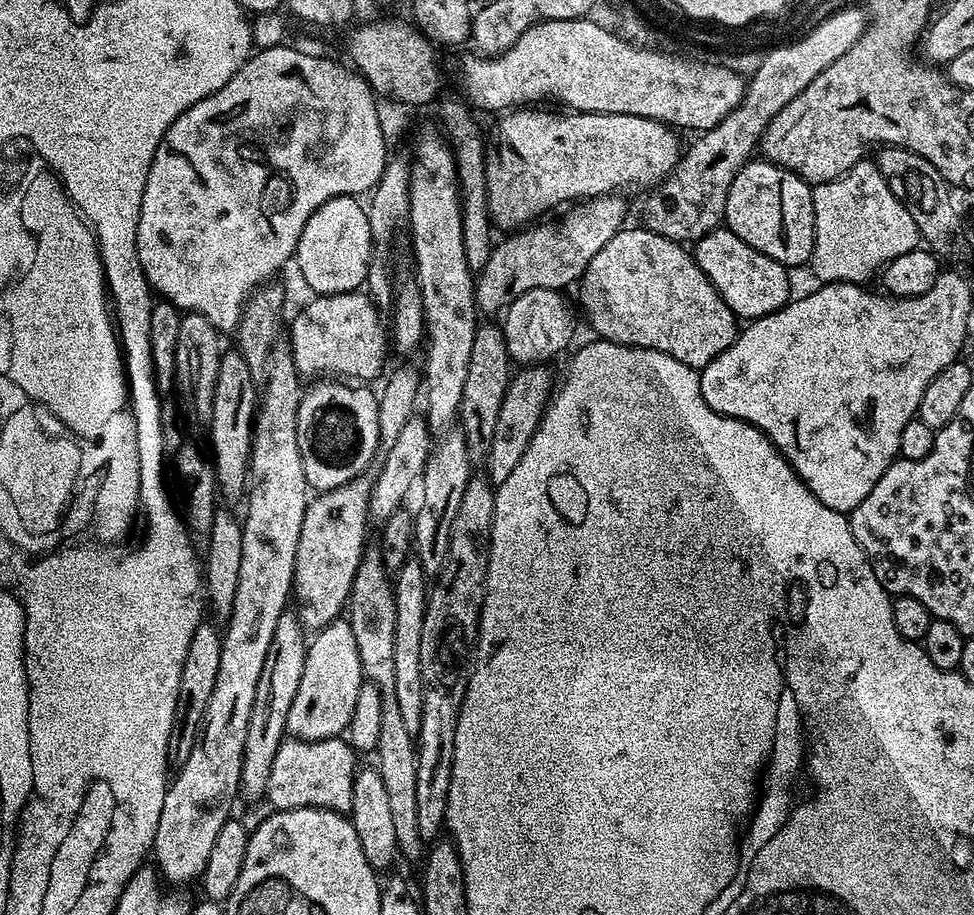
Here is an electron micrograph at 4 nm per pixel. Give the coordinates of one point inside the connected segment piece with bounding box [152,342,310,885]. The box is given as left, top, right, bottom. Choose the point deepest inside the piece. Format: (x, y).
(198, 801)

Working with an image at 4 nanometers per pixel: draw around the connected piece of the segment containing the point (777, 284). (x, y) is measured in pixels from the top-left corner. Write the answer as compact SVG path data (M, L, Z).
M727 226L715 228L701 240L695 241L694 255L702 274L710 278L722 302L726 302L726 306L730 306L732 313L741 321L751 322L760 316L777 312L790 299L789 269L774 258L754 250L754 246L742 242L742 238L738 238L738 234L731 232Z

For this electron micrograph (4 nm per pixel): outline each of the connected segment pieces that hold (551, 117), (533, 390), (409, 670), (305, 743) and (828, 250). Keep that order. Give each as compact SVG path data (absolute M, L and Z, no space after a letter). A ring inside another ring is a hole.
M520 106L515 110L508 110L499 117L500 120L492 128L492 133L487 133L485 147L485 180L486 194L488 195L488 212L491 216L491 223L497 229L508 228L516 230L521 226L531 225L539 221L543 212L548 212L551 208L556 208L559 204L567 205L569 202L580 202L585 198L593 196L611 196L613 194L629 194L636 192L639 188L643 190L655 189L670 175L679 163L682 155L682 144L675 131L661 120L651 120L642 118L634 114L610 114L609 112L573 112L571 110L559 110L560 112L539 112L536 106Z
M521 367L508 381L502 410L498 410L498 426L494 426L494 438L486 461L486 476L493 485L502 485L506 478L510 478L510 473L514 471L514 466L518 466L530 438L535 434L540 419L548 408L549 400L554 395L554 380L552 384L552 376L544 368L546 367Z
M409 558L400 565L394 576L392 586L394 590L394 698L398 698L398 707L406 730L417 736L420 733L422 722L422 622L426 622L426 606L428 605L428 593L430 591L430 580L425 575L420 561Z
M285 738L274 754L266 799L273 809L325 808L331 812L351 813L354 778L358 771L358 752L344 738L334 740L293 740Z
M871 159L859 160L845 176L831 180L825 184L817 184L812 190L814 202L814 250L810 261L810 269L817 276L817 281L825 284L837 284L839 280L847 284L867 285L872 275L879 273L884 265L902 254L910 254L910 250L921 247L920 231L910 218L910 210L898 202L894 190L886 182L886 178L878 170Z

